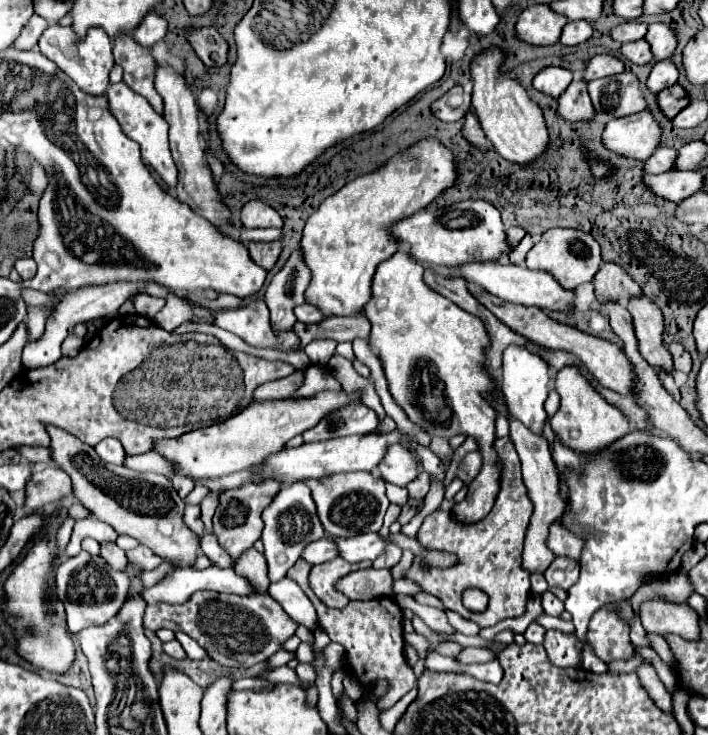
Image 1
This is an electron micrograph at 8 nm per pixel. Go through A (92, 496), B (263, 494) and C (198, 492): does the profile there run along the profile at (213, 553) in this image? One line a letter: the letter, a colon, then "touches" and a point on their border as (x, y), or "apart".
A: touches (198, 545)
B: touches (222, 548)
C: apart

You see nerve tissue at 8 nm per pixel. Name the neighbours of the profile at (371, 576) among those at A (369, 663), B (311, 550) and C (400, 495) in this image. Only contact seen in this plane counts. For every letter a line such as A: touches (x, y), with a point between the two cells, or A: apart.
A: touches (371, 598)
B: apart
C: apart

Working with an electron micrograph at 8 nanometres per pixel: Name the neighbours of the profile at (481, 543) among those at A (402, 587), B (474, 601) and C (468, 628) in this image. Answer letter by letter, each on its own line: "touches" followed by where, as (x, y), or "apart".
A: touches (413, 583)
B: touches (468, 607)
C: touches (463, 617)

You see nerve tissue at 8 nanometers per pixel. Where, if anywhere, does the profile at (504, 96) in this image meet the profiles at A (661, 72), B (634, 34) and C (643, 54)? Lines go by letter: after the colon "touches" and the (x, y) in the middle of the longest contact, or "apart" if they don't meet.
A: apart
B: apart
C: apart

